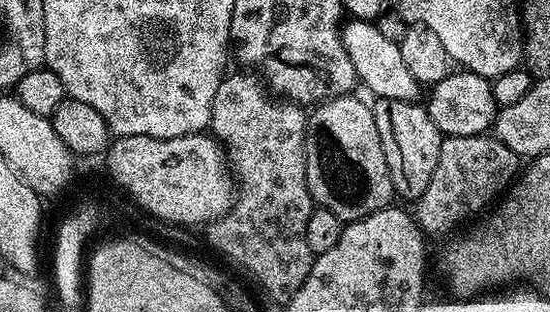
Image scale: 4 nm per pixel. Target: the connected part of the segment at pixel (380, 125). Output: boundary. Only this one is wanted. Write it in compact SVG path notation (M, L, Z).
M377 98L371 107L375 126L379 130L379 142L383 142L383 154L387 158L387 170L391 170L394 193L409 202L416 202L427 190L431 174L435 174L435 162L439 162L441 131L431 122L428 107L412 100Z

